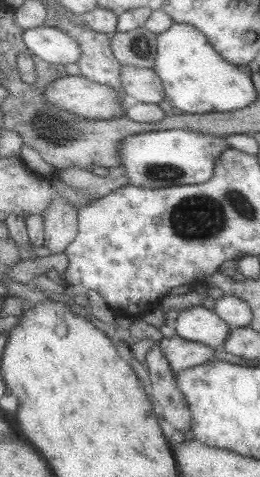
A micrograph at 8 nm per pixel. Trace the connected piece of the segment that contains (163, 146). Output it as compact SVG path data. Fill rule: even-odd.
M181 129L158 130L124 138L118 158L125 168L128 184L143 188L167 188L207 182L213 176L217 157L225 150L229 150L229 142L224 137Z

